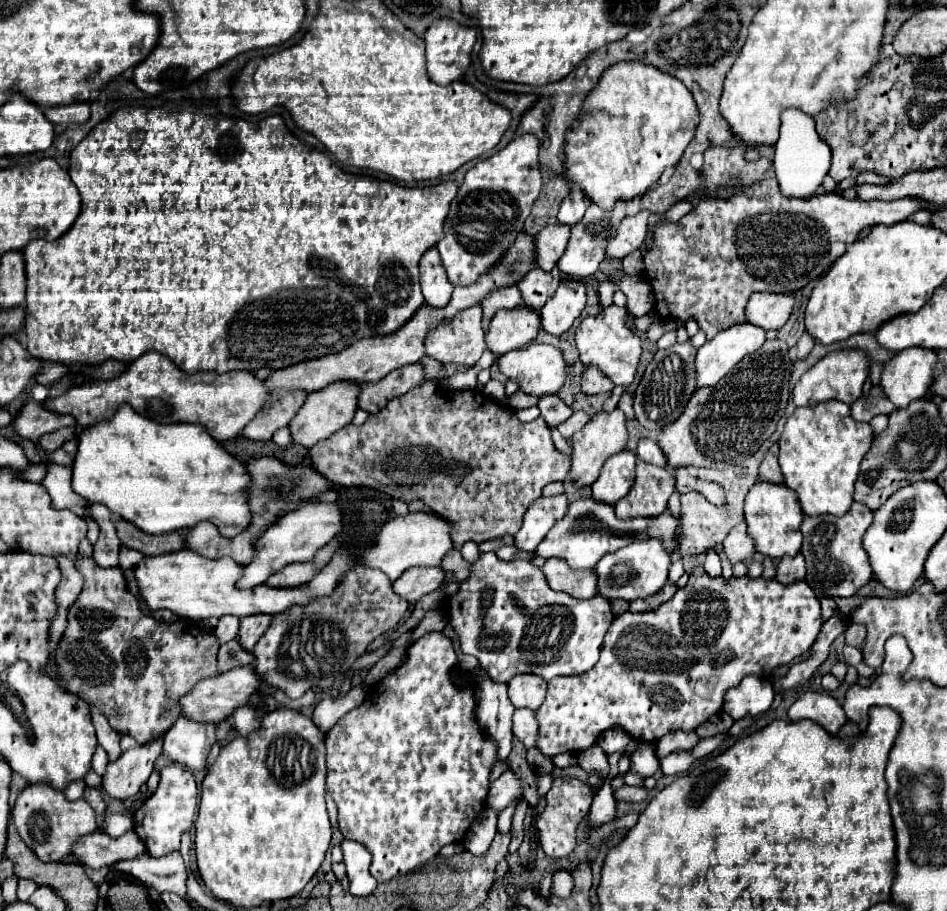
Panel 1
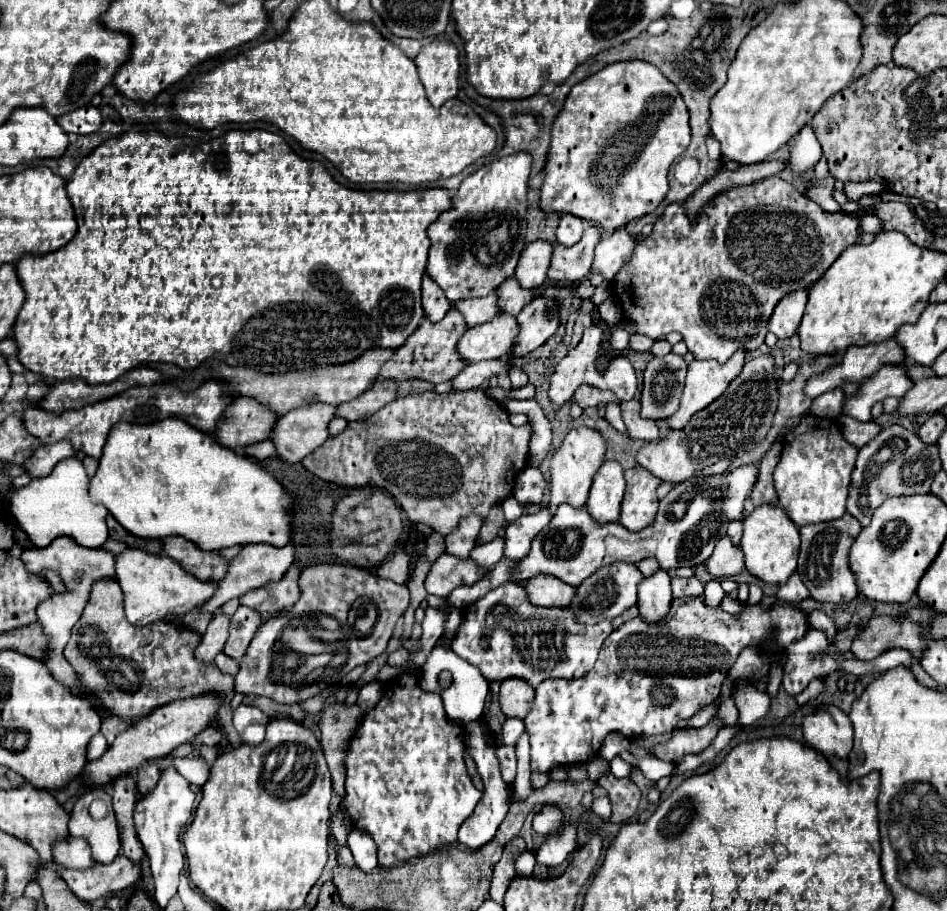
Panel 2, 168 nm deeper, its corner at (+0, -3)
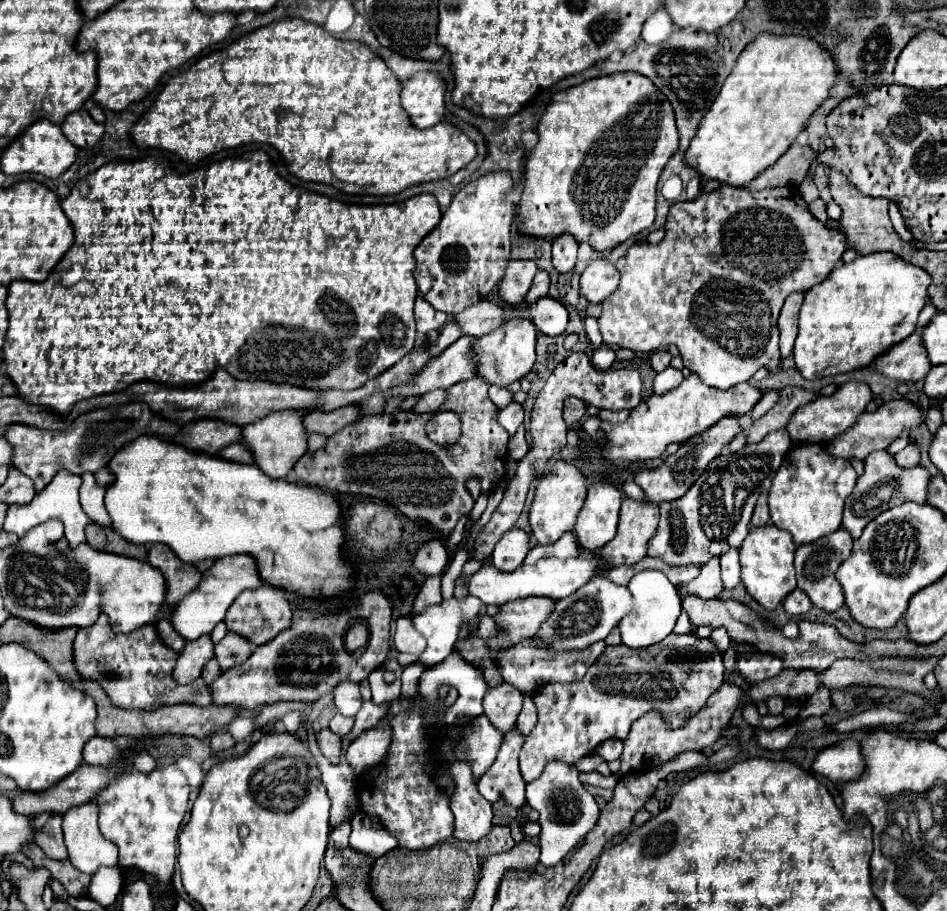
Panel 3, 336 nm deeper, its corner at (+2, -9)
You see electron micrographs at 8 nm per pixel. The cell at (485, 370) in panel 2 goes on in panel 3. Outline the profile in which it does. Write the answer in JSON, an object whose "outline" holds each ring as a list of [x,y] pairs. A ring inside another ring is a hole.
{"outline":[[[434,389],[434,391],[428,391],[420,397],[420,401],[412,407],[416,413],[434,413],[440,409],[440,405],[446,401],[448,397],[448,391],[446,389]]]}

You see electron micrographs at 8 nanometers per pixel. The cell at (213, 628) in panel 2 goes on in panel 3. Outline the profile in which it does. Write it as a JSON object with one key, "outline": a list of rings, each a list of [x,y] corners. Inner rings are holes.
{"outline":[[[202,635],[196,641],[188,641],[176,663],[176,671],[174,671],[176,679],[180,683],[194,681],[196,677],[202,675],[202,669],[210,659],[214,659],[214,643],[210,635]]]}

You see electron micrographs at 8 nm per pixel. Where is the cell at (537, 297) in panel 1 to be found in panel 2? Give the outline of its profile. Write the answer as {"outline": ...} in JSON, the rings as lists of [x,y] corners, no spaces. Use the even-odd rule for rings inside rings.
{"outline":[[[514,277],[506,279],[498,287],[498,309],[500,309],[500,313],[508,313],[508,315],[516,317],[522,311],[522,307],[526,303],[530,303],[532,299],[534,299],[534,291],[522,289]]]}

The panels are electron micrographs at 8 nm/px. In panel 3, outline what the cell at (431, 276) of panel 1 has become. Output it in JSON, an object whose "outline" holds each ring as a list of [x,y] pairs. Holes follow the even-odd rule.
{"outline":[[[418,295],[418,299],[416,299],[414,317],[416,317],[418,331],[422,335],[436,335],[448,321],[448,315],[442,311],[436,311],[432,305],[428,305],[428,301],[422,295]]]}

